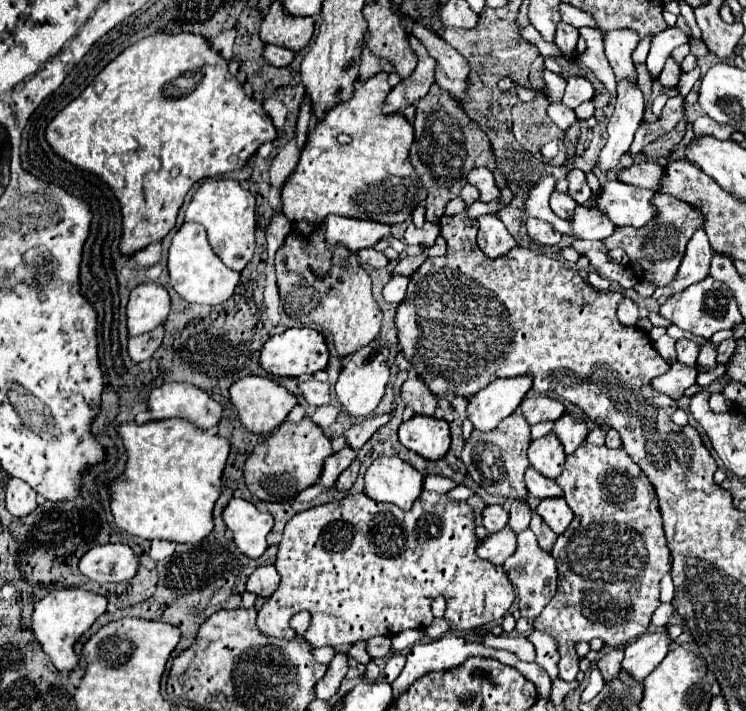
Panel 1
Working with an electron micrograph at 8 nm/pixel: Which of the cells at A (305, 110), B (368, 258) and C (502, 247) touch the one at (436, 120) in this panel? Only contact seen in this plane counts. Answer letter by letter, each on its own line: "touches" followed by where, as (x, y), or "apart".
A: apart
B: apart
C: touches (486, 214)

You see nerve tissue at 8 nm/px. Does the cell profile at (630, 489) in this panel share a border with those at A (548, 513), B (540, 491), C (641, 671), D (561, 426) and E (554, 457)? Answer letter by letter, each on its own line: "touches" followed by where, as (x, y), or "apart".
A: touches (572, 514)
B: touches (560, 487)
C: touches (636, 638)
D: touches (576, 448)
E: touches (562, 468)

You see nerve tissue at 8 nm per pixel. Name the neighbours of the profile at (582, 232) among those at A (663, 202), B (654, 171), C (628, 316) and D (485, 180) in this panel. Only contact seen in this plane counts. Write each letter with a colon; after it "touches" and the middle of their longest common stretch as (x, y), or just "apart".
A: touches (609, 235)
B: apart
C: apart
D: apart

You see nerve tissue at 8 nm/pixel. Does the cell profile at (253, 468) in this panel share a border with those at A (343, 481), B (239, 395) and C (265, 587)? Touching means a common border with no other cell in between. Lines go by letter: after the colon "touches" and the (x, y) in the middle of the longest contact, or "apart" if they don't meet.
A: apart
B: touches (272, 430)
C: apart

